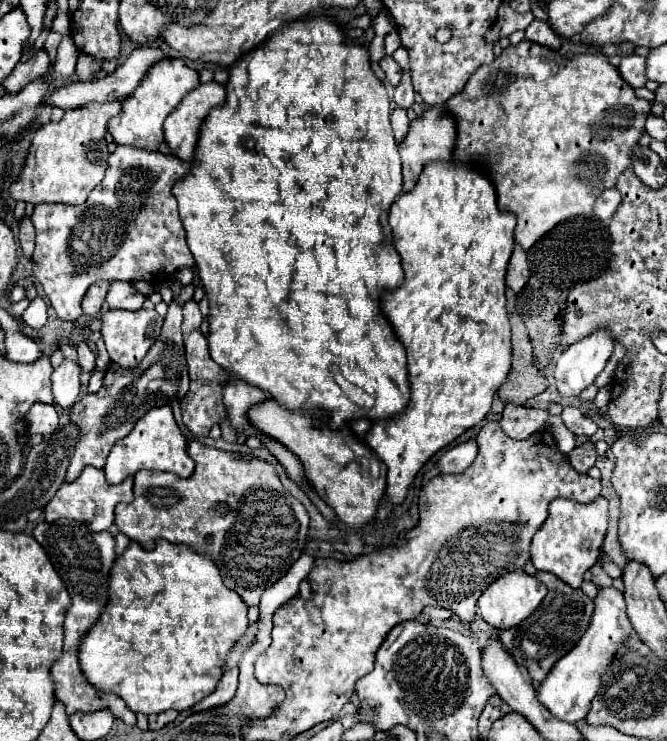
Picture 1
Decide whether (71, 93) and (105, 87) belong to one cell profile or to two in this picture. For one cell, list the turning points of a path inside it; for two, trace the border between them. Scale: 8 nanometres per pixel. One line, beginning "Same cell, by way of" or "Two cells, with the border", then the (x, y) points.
Same cell, by way of (88, 90)

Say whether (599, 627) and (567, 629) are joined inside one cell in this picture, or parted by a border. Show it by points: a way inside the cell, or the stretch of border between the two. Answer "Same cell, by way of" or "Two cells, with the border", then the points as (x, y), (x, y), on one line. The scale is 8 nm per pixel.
Two cells, with the border (563, 657), (572, 650), (573, 645), (576, 645), (578, 640), (586, 633), (595, 610), (593, 600)

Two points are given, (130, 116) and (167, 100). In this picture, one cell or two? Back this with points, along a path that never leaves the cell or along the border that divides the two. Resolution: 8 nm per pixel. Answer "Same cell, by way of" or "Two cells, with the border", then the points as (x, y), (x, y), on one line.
Same cell, by way of (153, 113)

